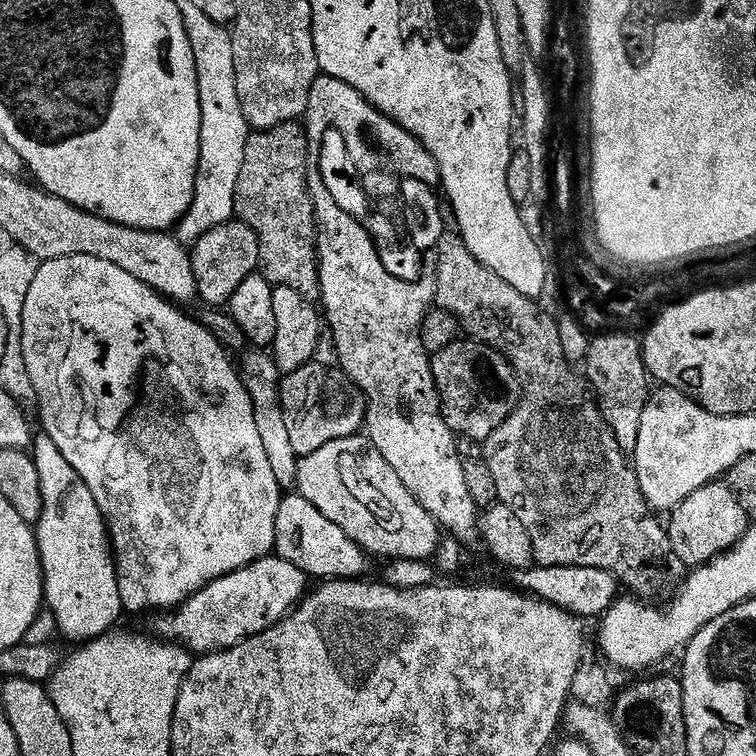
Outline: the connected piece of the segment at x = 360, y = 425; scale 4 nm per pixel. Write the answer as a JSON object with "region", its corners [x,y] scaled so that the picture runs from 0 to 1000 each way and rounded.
{"region":[[[414,479],[392,492],[380,493],[376,504],[368,508],[373,542],[378,548],[378,565],[384,567],[384,590],[389,590],[389,601],[394,606],[415,601],[415,595],[431,590],[431,585],[472,575],[483,565],[487,553],[487,530],[472,508],[448,484],[439,483],[438,487],[434,481],[423,480]]]}

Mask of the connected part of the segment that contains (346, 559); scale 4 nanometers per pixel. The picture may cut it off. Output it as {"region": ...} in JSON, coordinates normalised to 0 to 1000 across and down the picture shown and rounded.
{"region":[[[394,653],[377,655],[364,685],[364,734],[418,767],[466,767],[484,762],[487,733],[455,701]]]}

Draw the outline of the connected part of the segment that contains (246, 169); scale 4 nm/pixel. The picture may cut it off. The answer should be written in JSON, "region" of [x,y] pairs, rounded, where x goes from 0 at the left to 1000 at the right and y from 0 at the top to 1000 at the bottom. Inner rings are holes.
{"region":[[[396,163],[339,172],[329,179],[325,214],[320,214],[320,230],[312,247],[312,286],[331,299],[336,310],[341,310],[344,354],[351,369],[361,378],[388,381],[401,392],[417,393],[423,374],[418,336],[418,279],[413,259],[407,255],[407,177]]]}

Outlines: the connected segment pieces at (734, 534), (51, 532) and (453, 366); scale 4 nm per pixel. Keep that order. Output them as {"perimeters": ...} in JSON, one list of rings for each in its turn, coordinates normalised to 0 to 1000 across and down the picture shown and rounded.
{"perimeters":[[[[943,638],[929,643],[897,671],[888,673],[889,689],[882,689],[884,710],[892,722],[892,733],[911,753],[919,754],[927,746],[937,746],[970,722],[989,705],[992,684],[981,675],[962,639]]],[[[49,575],[40,602],[46,606],[50,616],[50,632],[56,632],[56,656],[58,675],[56,685],[45,694],[48,721],[53,729],[53,742],[58,750],[58,792],[62,808],[69,808],[79,836],[90,847],[120,849],[131,841],[140,841],[155,829],[153,825],[164,810],[164,798],[156,786],[156,765],[153,763],[153,742],[146,724],[143,689],[135,675],[130,675],[130,664],[124,664],[124,653],[119,653],[119,643],[87,611],[82,595],[71,590],[65,577]]],[[[623,447],[604,448],[602,455],[590,458],[590,463],[571,471],[571,493],[582,517],[582,537],[587,542],[587,553],[604,578],[634,585],[646,583],[653,569],[659,569],[659,563],[664,563],[664,558],[669,558],[669,553],[675,553],[677,544],[688,536],[689,499],[679,487],[677,478],[657,460],[649,460],[647,455],[638,455]]]]}

